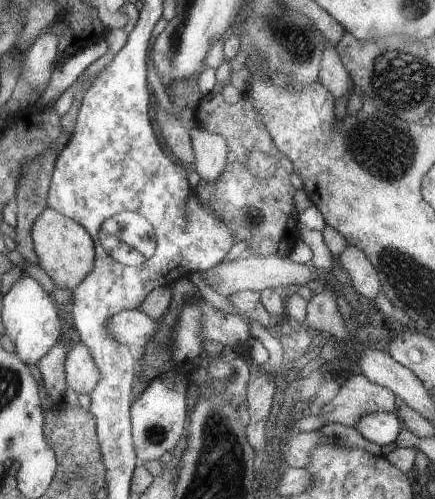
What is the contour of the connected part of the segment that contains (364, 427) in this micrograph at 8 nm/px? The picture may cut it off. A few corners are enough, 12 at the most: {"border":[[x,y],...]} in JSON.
{"border":[[395,412],[363,415],[355,427],[365,440],[379,446],[400,433]]}

